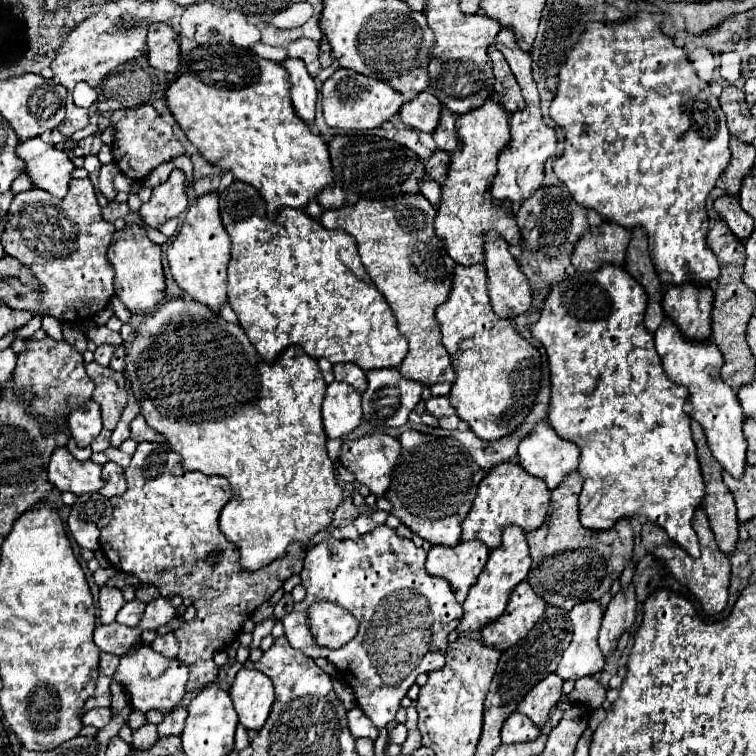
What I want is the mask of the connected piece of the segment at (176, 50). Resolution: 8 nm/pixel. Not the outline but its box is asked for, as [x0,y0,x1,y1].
[146,23,180,73]

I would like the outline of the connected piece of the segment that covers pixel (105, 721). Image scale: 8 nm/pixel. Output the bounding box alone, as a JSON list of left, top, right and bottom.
[84,707,111,730]

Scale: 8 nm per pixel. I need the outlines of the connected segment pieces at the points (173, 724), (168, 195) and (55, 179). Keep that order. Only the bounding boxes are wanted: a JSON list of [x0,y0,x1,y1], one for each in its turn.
[[158,707,186,737],[140,169,188,227],[16,137,74,199]]

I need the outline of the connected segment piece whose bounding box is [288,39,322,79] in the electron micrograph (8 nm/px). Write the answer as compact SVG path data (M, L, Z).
M296 39L288 45L288 57L298 57L306 63L308 73L318 79L318 73L322 71L320 59L318 59L318 43L314 43L312 39Z

